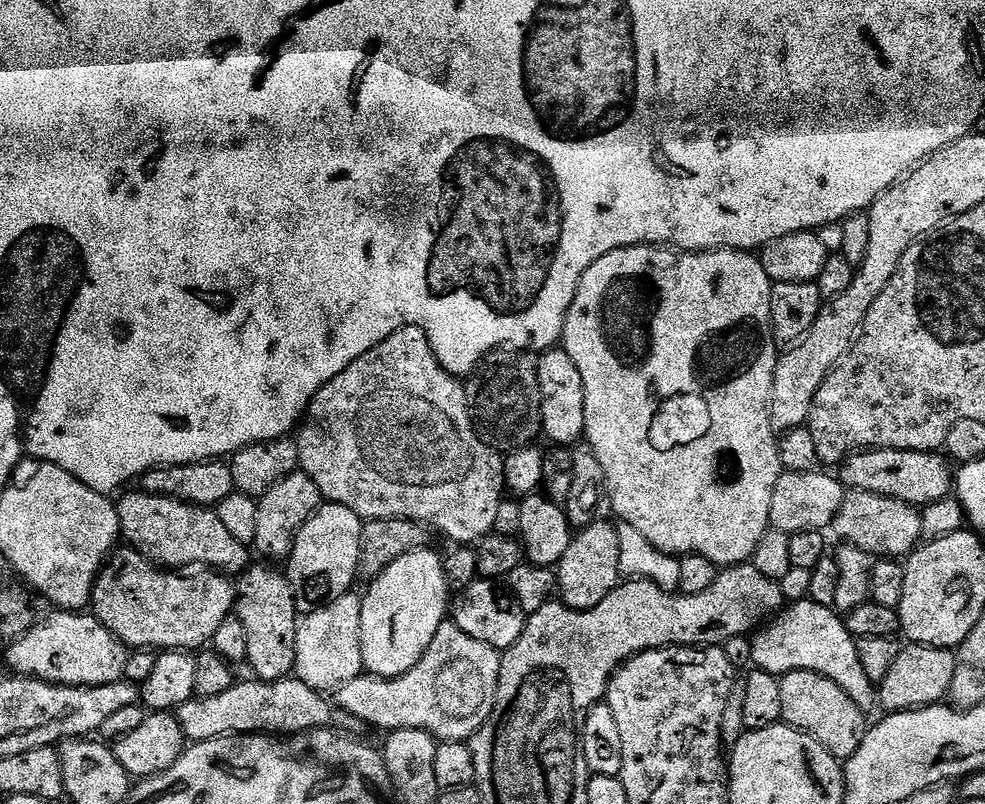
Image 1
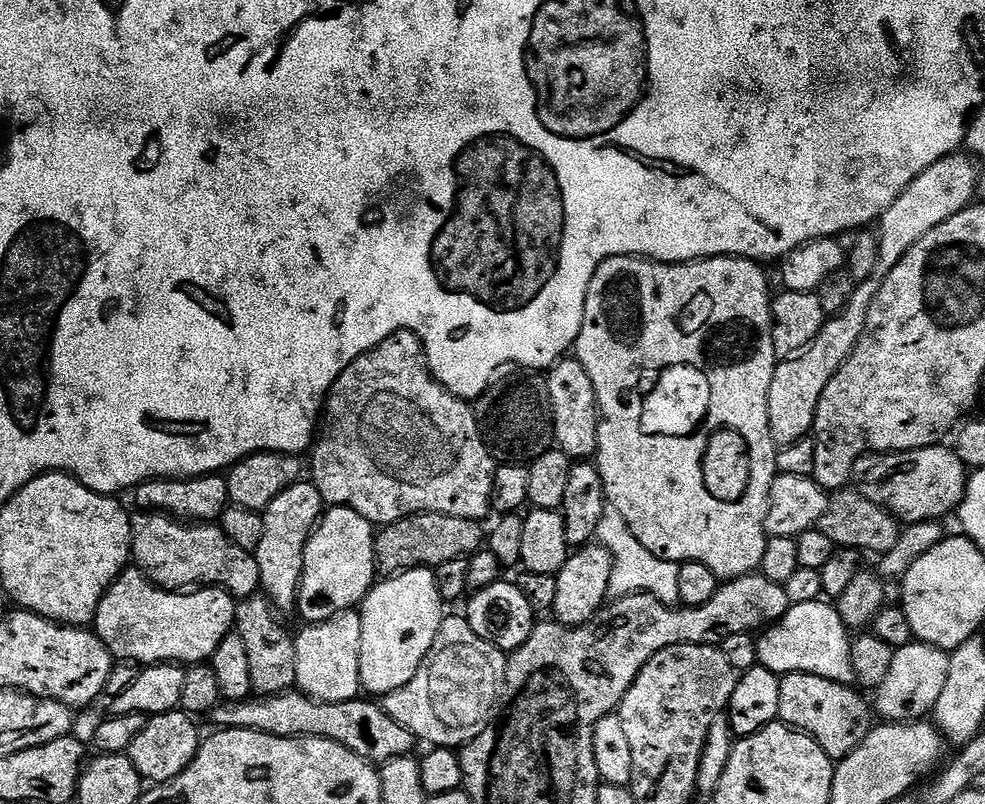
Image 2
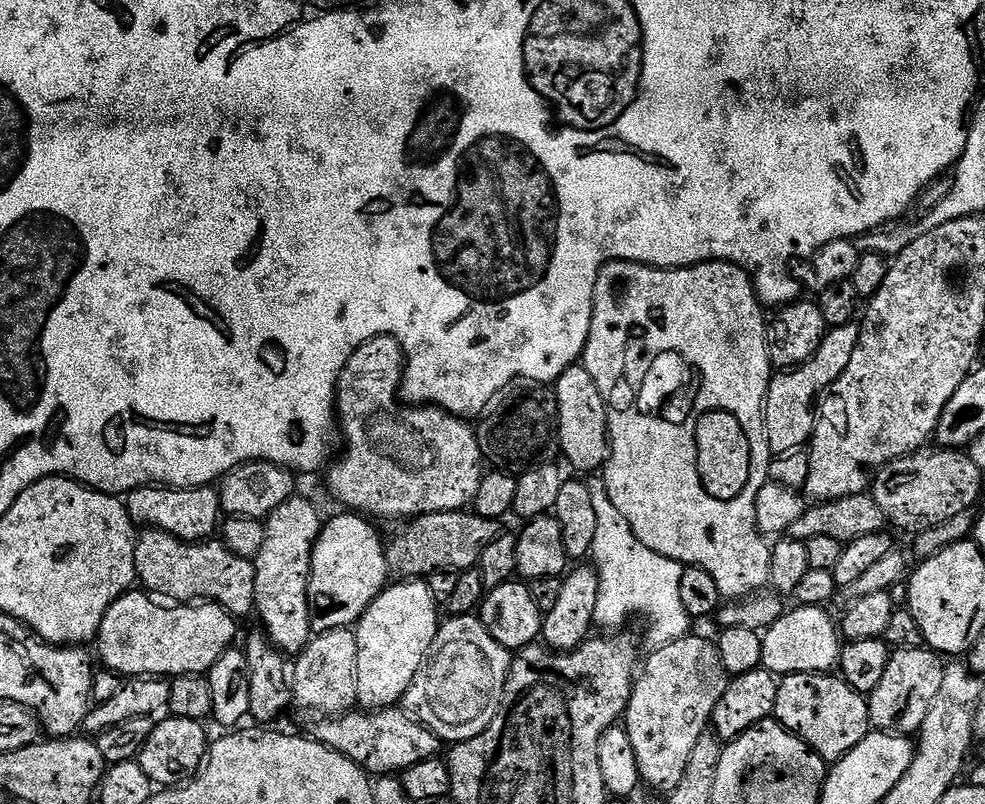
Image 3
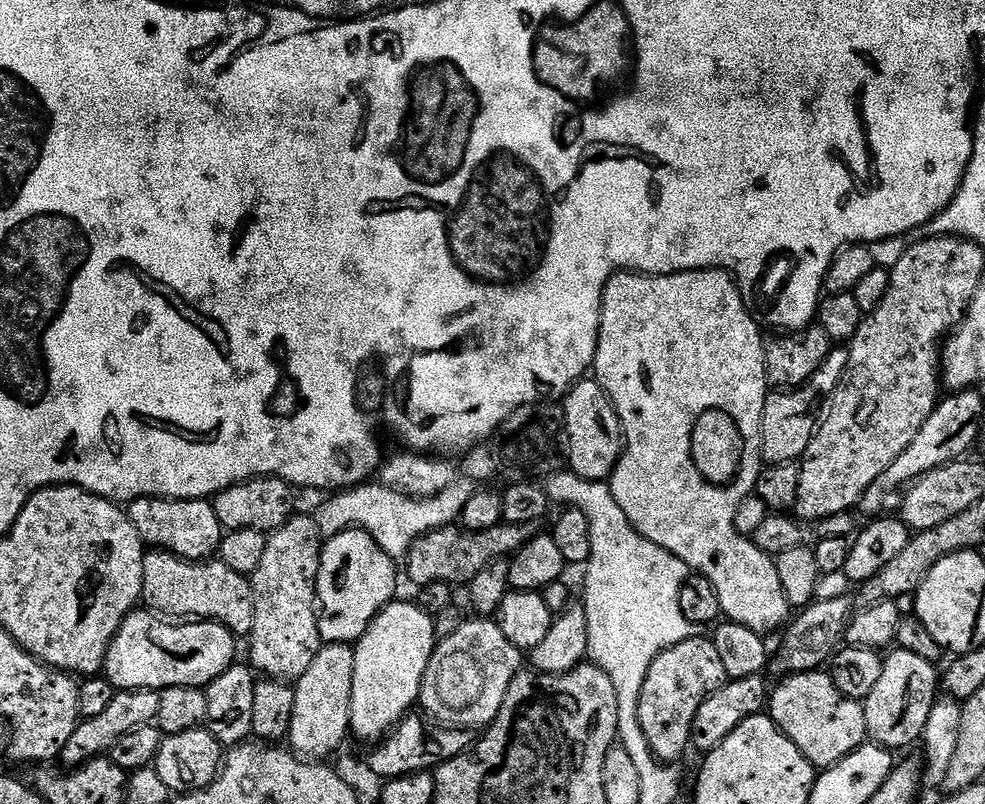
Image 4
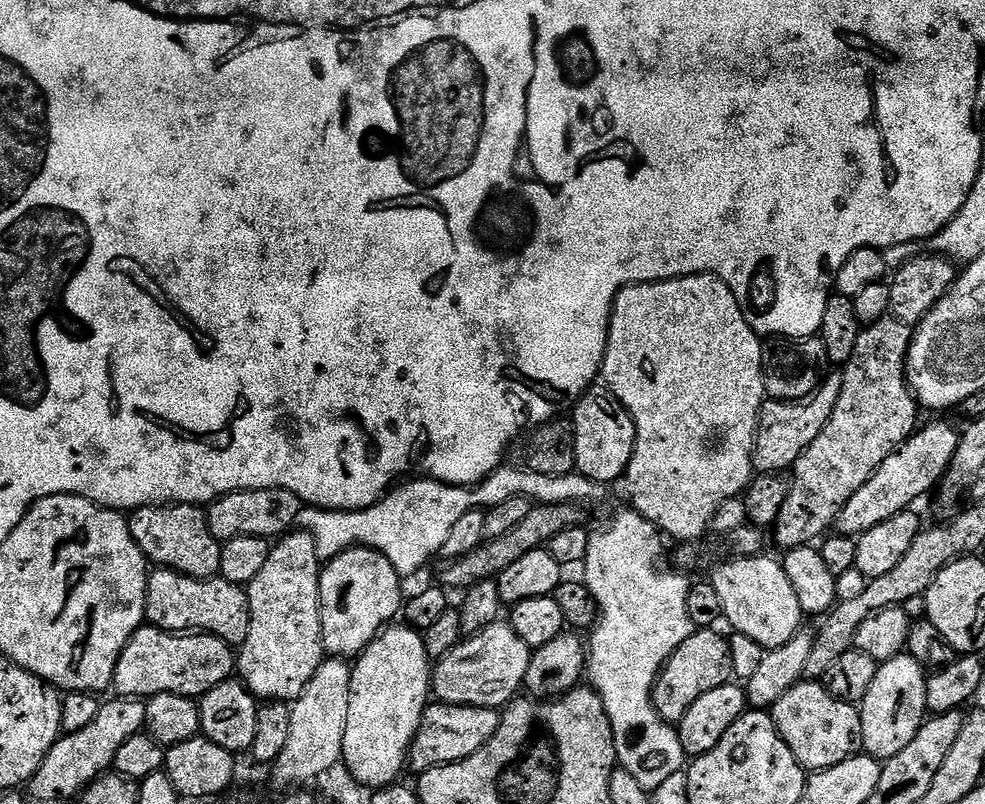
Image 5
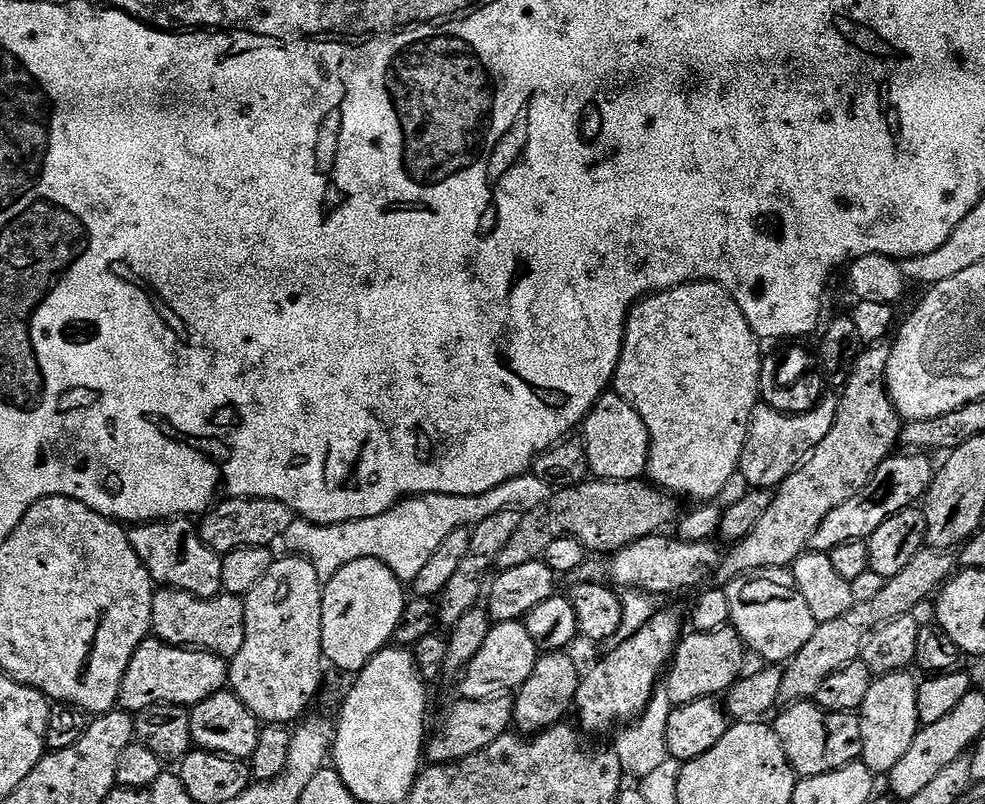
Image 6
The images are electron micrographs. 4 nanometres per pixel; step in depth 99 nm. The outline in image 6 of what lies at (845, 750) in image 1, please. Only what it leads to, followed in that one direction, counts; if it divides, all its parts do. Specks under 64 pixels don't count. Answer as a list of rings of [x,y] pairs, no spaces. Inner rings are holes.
[[[814,702],[787,705],[774,727],[797,777],[821,776],[857,763],[862,754],[862,726],[856,712],[831,712]]]

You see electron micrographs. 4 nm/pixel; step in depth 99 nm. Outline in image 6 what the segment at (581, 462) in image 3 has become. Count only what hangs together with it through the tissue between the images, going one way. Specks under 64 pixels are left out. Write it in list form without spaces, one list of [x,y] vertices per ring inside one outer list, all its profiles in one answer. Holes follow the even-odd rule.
[[[615,390],[605,392],[588,411],[582,425],[582,439],[588,459],[588,471],[595,479],[638,480],[647,473],[648,431],[644,419]]]

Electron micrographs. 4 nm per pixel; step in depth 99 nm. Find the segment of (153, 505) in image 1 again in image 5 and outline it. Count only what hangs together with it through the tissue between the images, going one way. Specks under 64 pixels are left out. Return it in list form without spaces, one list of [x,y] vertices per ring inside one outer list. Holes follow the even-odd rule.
[[[160,568],[149,575],[144,615],[149,625],[166,632],[207,634],[233,646],[244,644],[246,634],[250,634],[250,602],[241,585],[219,578],[195,580],[171,568]]]

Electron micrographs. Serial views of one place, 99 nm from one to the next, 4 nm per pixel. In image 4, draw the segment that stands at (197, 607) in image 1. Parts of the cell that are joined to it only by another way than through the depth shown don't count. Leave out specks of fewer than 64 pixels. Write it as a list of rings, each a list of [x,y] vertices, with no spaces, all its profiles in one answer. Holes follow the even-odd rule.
[[[133,610],[124,619],[122,626],[116,632],[116,637],[110,642],[108,653],[104,659],[103,675],[112,683],[113,688],[125,692],[138,690],[163,690],[170,686],[190,686],[191,688],[207,689],[226,670],[237,663],[237,637],[232,630],[215,620],[197,619],[195,622],[173,622],[152,610]]]

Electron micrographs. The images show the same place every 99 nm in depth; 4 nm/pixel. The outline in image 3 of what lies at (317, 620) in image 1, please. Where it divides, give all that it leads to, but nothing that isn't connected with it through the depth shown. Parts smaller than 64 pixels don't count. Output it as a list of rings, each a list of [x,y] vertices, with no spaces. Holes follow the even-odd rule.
[[[335,628],[313,635],[304,651],[295,657],[294,694],[299,707],[336,718],[357,707],[358,642],[352,628]]]

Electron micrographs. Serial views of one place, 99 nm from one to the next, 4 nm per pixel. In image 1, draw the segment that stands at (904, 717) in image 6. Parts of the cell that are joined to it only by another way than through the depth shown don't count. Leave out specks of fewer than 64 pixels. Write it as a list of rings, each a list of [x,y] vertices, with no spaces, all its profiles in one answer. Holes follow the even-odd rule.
[[[909,643],[901,647],[894,667],[890,674],[878,685],[878,704],[885,713],[912,712],[915,708],[929,708],[932,704],[941,703],[947,697],[950,690],[950,682],[954,682],[954,666],[956,665],[955,651],[946,648],[931,648],[925,644]]]

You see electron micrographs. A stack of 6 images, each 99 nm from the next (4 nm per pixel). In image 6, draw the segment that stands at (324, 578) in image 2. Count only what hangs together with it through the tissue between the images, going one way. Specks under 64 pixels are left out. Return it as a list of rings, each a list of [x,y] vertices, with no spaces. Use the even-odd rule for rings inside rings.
[[[362,558],[338,570],[323,585],[322,650],[324,659],[340,672],[361,672],[384,648],[393,643],[398,618],[406,603],[405,585],[381,560]]]

